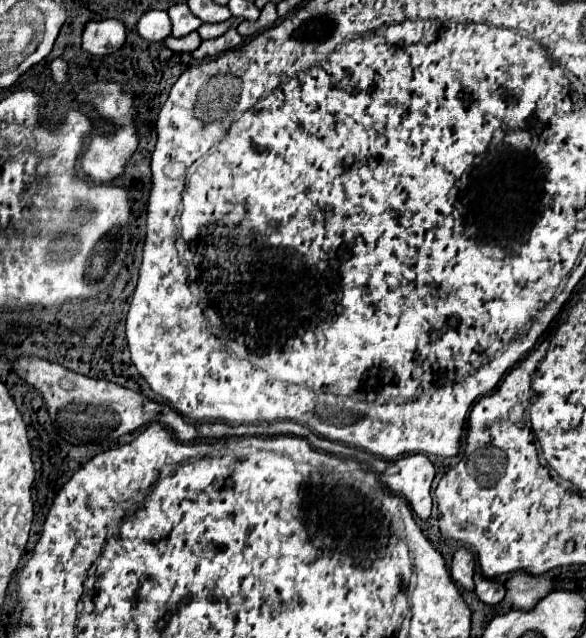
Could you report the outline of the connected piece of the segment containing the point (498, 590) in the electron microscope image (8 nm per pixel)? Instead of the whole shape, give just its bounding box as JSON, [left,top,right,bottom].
[475,574,505,606]

